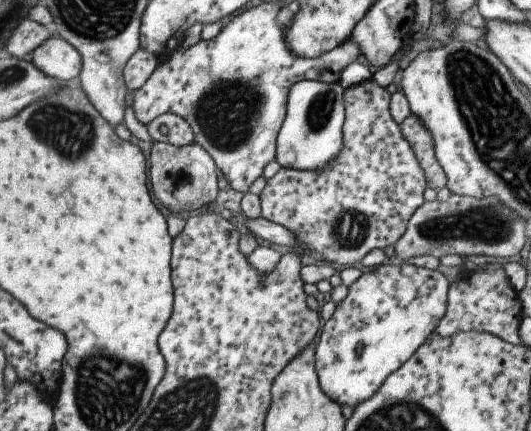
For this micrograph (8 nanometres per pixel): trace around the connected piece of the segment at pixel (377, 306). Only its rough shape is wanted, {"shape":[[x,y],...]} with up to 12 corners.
{"shape":[[363,272],[324,323],[322,392],[353,407],[434,332],[448,283]]}

